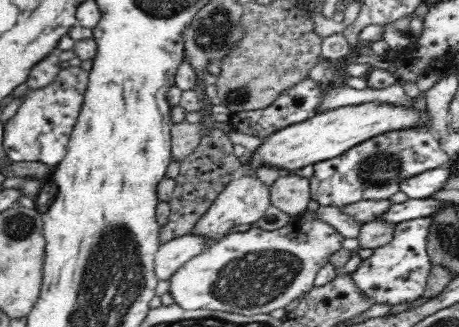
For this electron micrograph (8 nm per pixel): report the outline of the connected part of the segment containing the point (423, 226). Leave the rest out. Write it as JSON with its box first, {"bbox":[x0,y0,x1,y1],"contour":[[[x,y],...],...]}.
{"bbox":[349,217,433,306],"contour":[[[429,217],[395,224],[392,239],[386,245],[373,250],[367,258],[363,258],[356,271],[349,274],[354,286],[360,290],[360,298],[370,300],[370,306],[396,306],[412,304],[425,295],[430,268],[433,266],[426,245],[430,226]]]}

